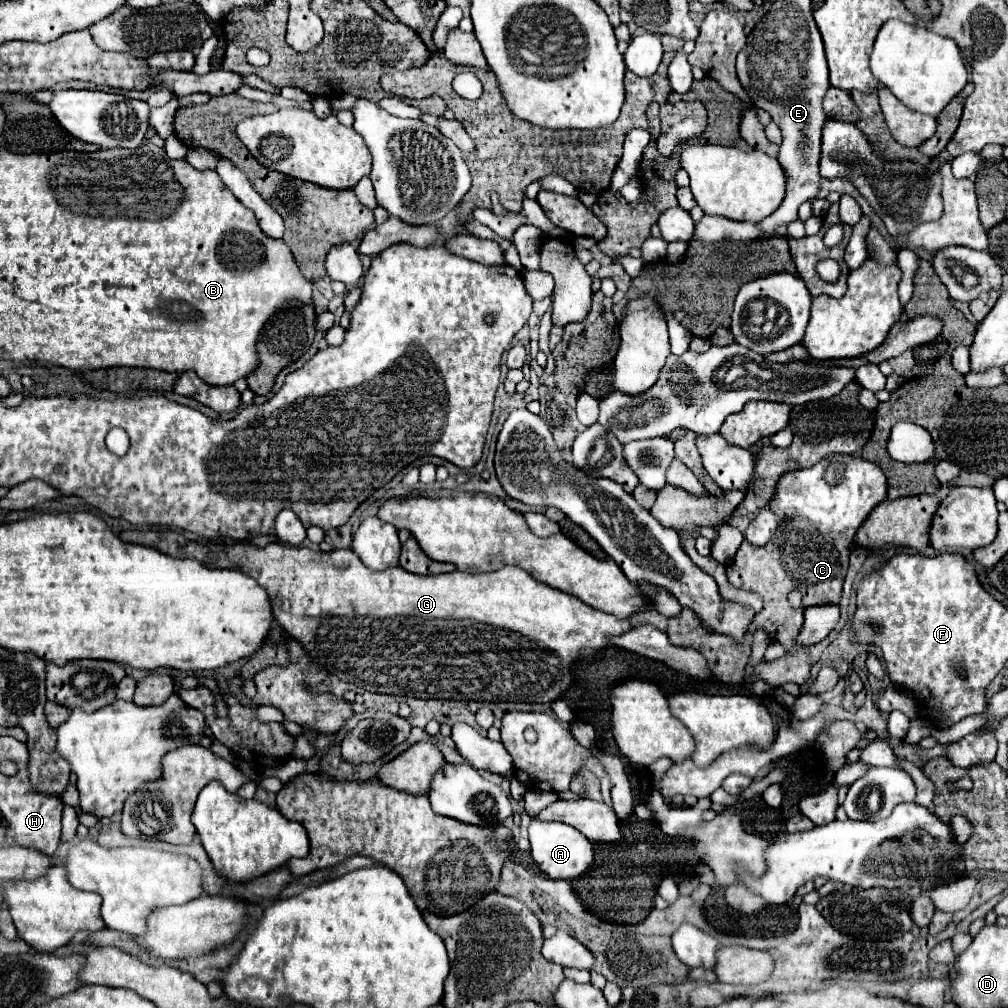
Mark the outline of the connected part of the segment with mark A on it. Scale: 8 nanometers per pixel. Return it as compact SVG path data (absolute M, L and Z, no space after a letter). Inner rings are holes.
M532 819L530 827L530 853L532 859L536 861L536 865L550 877L550 879L572 879L582 875L592 859L594 859L594 847L592 843L574 827L564 825L564 823L556 823L556 821L538 821Z

